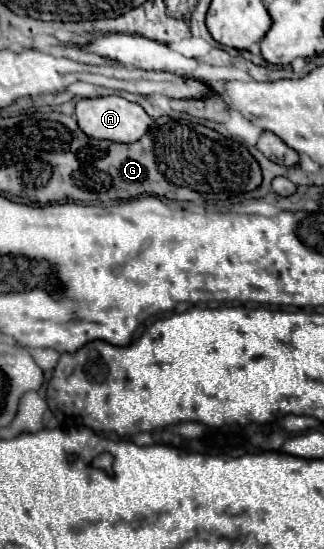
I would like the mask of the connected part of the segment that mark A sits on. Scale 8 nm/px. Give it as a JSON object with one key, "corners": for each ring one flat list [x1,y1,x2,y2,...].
{"corners":[[96,96,84,98,76,104,76,118,80,130,96,140,114,140,114,142,136,142,155,126,155,121,144,112,140,104,128,102,122,96]]}

